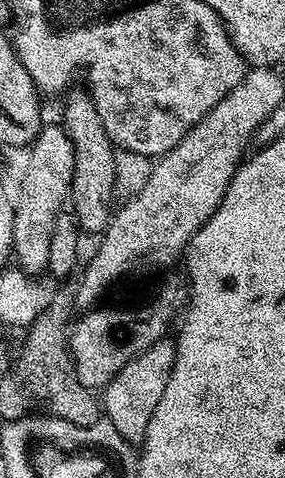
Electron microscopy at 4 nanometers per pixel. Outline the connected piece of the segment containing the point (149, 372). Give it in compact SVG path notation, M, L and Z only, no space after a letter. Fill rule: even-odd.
M163 338L129 360L101 393L100 408L105 419L116 426L120 438L124 438L129 444L140 446L144 442L144 434L148 434L148 418L152 418L152 410L156 410L160 397L164 395L164 387L168 384L174 365L175 341Z

